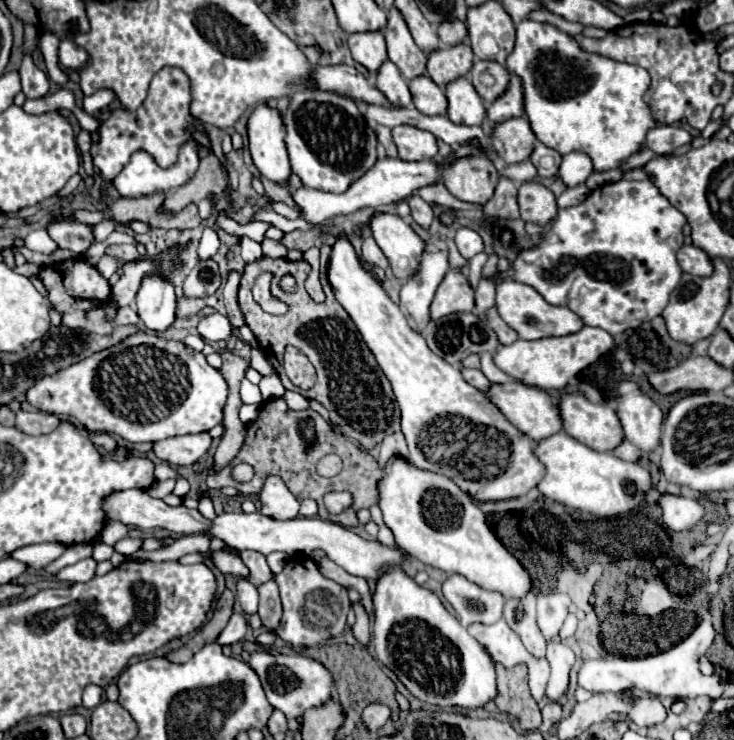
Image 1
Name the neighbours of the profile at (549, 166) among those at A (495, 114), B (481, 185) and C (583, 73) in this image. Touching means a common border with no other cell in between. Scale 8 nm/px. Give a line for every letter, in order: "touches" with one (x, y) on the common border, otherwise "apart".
A: apart
B: apart
C: touches (550, 147)

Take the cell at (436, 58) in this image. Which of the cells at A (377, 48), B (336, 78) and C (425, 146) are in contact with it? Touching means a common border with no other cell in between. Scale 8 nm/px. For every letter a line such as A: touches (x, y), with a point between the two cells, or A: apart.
A: apart
B: apart
C: apart

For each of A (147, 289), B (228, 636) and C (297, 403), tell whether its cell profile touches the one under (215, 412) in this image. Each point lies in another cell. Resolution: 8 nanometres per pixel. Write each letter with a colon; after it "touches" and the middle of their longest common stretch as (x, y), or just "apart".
A: touches (149, 331)
B: apart
C: apart

